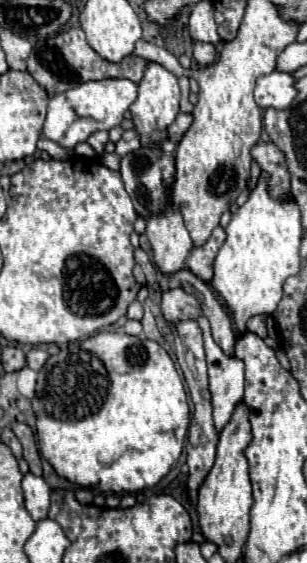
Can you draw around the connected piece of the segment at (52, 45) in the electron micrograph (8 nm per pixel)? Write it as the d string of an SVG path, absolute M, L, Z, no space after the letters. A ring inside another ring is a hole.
M71 28L65 30L61 34L57 34L51 40L43 40L41 44L37 44L27 60L27 72L31 72L31 76L37 80L37 84L49 94L55 96L59 92L71 90L83 82L91 82L91 80L105 80L105 78L127 78L135 84L139 84L143 70L145 70L145 60L139 56L127 56L121 64L111 64L107 60L103 60L85 40L83 30L81 28Z

